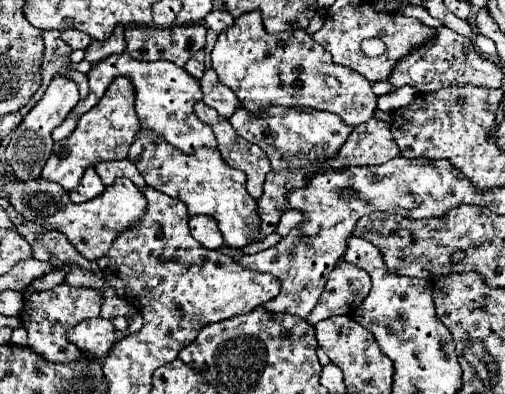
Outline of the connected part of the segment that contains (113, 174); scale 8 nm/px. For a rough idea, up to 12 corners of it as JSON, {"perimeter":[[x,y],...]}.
{"perimeter":[[103,161],[95,165],[101,181],[109,187],[117,179],[131,179],[145,187],[143,175],[129,161]]}

